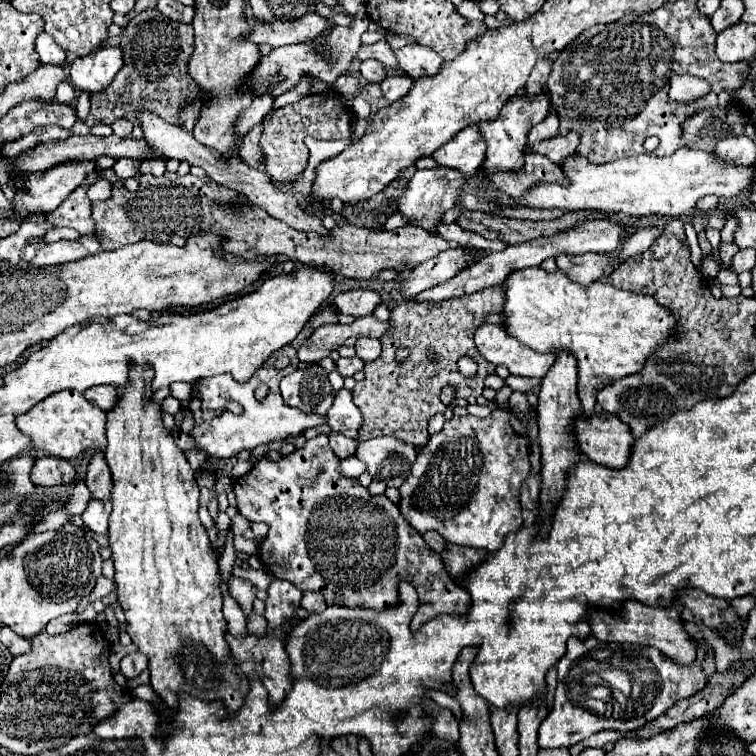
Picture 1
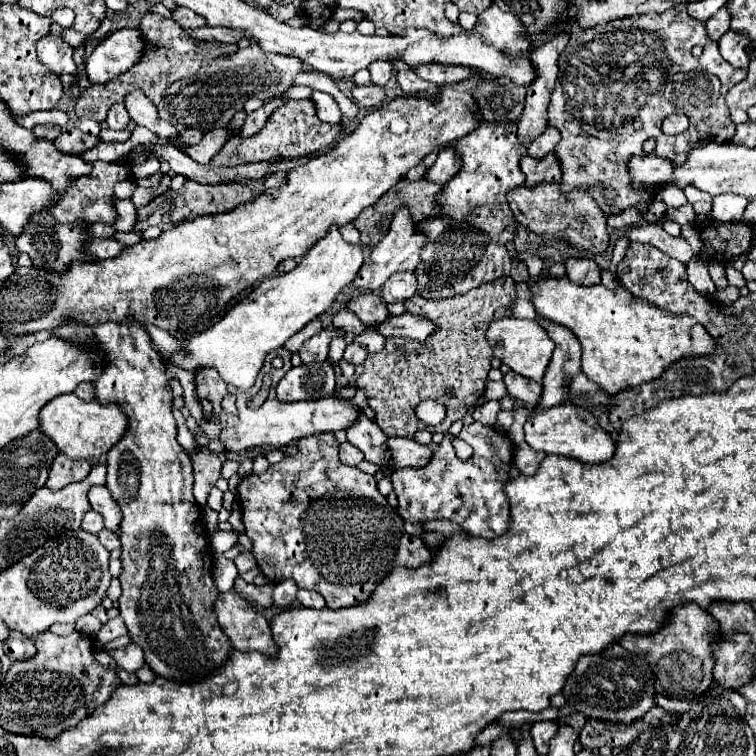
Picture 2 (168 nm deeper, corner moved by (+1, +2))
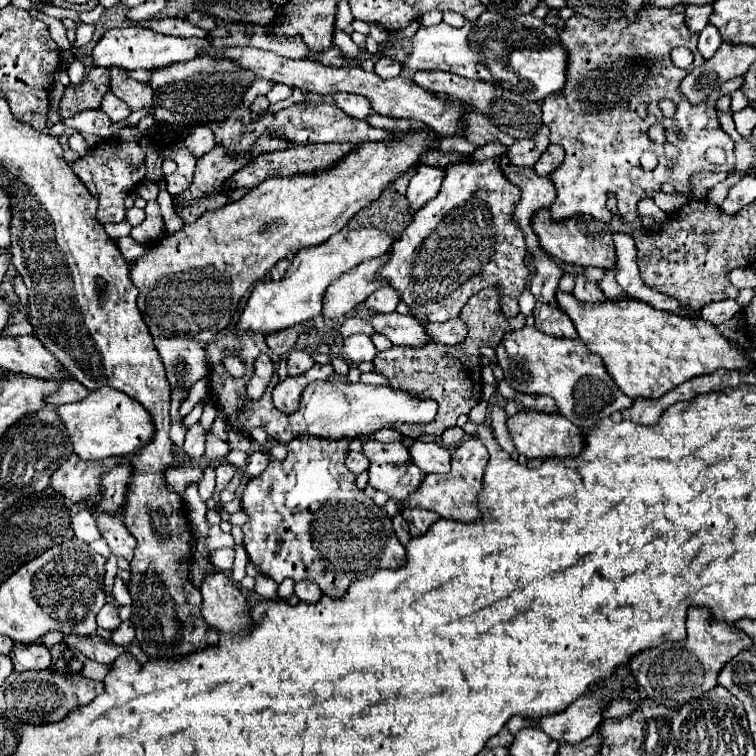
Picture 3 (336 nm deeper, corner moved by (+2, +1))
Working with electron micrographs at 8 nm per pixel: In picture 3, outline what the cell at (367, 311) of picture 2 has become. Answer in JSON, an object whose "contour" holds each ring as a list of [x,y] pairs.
{"contour":[[[372,313],[368,323],[378,331],[380,335],[386,335],[394,345],[426,345],[430,339],[420,327],[418,319],[412,315],[400,315],[400,313],[390,313],[390,315],[378,315]]]}

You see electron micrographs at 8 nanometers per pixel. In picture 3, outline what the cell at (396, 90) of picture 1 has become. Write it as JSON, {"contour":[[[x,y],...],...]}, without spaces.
{"contour":[[[338,93],[334,97],[336,105],[346,113],[346,115],[352,115],[356,119],[366,119],[368,113],[372,113],[372,107],[370,107],[370,101],[366,101],[364,97],[358,97],[358,95],[348,95],[348,93]]]}

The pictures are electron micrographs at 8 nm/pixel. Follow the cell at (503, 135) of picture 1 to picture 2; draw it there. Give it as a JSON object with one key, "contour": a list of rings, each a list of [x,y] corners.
{"contour":[[[481,124],[477,130],[473,130],[471,134],[467,134],[465,138],[459,138],[453,146],[453,152],[461,158],[461,170],[459,174],[455,174],[441,190],[441,194],[437,194],[437,206],[441,208],[441,216],[437,218],[429,218],[429,220],[423,220],[421,222],[421,230],[425,230],[425,234],[429,234],[429,246],[425,246],[425,250],[421,250],[421,262],[417,266],[417,294],[421,294],[423,298],[453,298],[453,296],[461,296],[473,288],[477,288],[479,284],[485,284],[485,282],[493,282],[493,278],[501,278],[501,276],[509,276],[511,270],[515,268],[515,260],[513,256],[507,252],[507,244],[515,240],[515,234],[517,234],[517,228],[519,224],[515,222],[513,218],[513,212],[509,210],[509,202],[507,202],[507,190],[513,190],[517,186],[523,186],[525,184],[525,176],[521,174],[519,170],[519,158],[525,154],[525,148],[521,146],[521,142],[517,140],[517,124]]]}

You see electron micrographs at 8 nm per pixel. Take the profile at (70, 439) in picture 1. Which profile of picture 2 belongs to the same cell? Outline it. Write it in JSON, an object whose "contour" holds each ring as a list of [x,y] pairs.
{"contour":[[[71,392],[71,394],[61,394],[61,396],[53,398],[41,410],[39,428],[59,446],[61,454],[65,454],[73,460],[81,460],[81,458],[93,460],[93,458],[107,454],[107,450],[113,448],[121,440],[121,436],[125,436],[127,416],[119,404],[109,402],[107,406],[103,406],[97,400],[85,402]]]}

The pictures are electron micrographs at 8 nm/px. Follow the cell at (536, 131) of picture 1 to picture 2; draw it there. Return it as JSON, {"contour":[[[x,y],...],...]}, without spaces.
{"contour":[[[547,128],[537,140],[535,140],[535,144],[531,144],[529,146],[529,150],[527,150],[527,154],[529,156],[533,156],[533,158],[541,158],[541,156],[545,156],[547,152],[551,154],[553,150],[555,150],[555,146],[557,146],[557,142],[561,140],[561,136],[559,136],[559,130],[557,128]]]}

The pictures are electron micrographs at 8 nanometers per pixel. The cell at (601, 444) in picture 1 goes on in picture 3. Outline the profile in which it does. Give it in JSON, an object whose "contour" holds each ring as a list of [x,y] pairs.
{"contour":[[[520,411],[514,417],[508,417],[508,429],[514,439],[514,445],[520,455],[526,455],[528,459],[536,457],[568,457],[578,455],[586,441],[582,433],[572,435],[572,423],[564,419],[560,413],[540,413],[540,411]]]}

